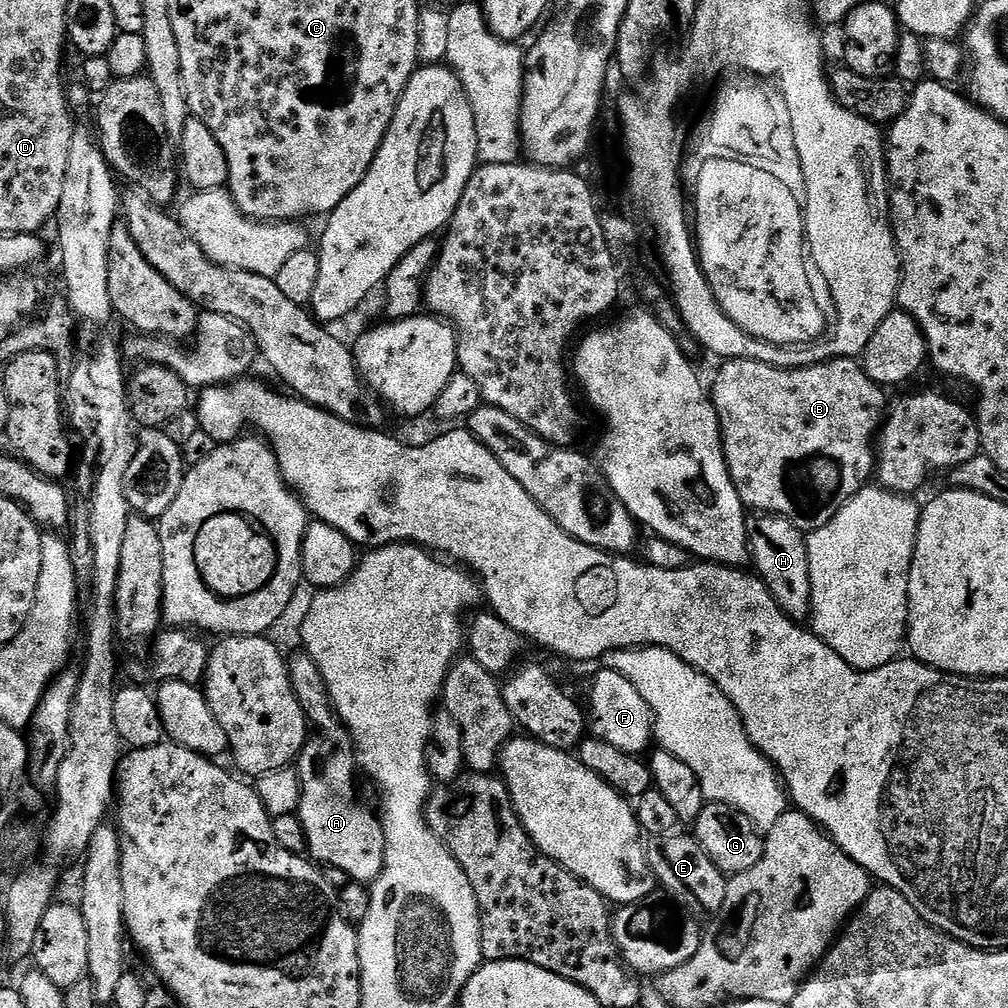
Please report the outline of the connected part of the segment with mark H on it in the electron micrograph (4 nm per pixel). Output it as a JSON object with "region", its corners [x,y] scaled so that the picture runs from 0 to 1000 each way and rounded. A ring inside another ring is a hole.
{"region":[[[751,508],[741,513],[742,543],[749,570],[764,585],[768,597],[785,615],[798,617],[806,609],[806,582],[804,581],[804,554],[799,529],[783,516],[763,508]]]}

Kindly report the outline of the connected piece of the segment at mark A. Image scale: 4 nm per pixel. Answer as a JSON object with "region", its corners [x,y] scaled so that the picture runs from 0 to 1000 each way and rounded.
{"region":[[[295,645],[291,651],[285,652],[285,657],[292,688],[306,714],[307,723],[312,727],[307,729],[296,751],[296,809],[304,823],[305,848],[325,861],[343,863],[346,874],[368,878],[381,862],[381,821],[370,803],[368,806],[363,799],[353,795],[355,759],[349,731],[330,703],[323,673],[319,673],[319,665],[312,661],[312,653]]]}

